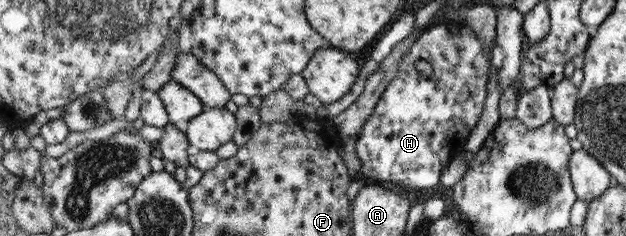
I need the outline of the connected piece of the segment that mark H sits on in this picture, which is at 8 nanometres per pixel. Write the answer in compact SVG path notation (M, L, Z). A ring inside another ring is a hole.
M463 20L445 21L443 24L436 24L428 27L427 30L417 38L414 46L410 47L409 52L402 55L401 63L397 68L397 75L390 81L390 84L388 84L385 91L380 95L374 112L367 118L367 121L364 123L364 126L362 126L361 131L357 136L355 147L358 159L360 159L360 163L362 163L362 175L376 181L393 182L393 184L399 183L400 185L417 189L428 189L440 184L443 173L447 170L448 165L451 164L451 160L455 158L456 154L464 152L463 146L466 144L468 135L470 134L470 131L475 128L483 113L487 95L487 80L492 48L494 48L494 46L483 48L482 41L477 37L472 26L466 24ZM420 59L426 60L432 65L432 75L430 79L423 78L422 80L418 80L418 75L420 73L415 69L414 64Z

